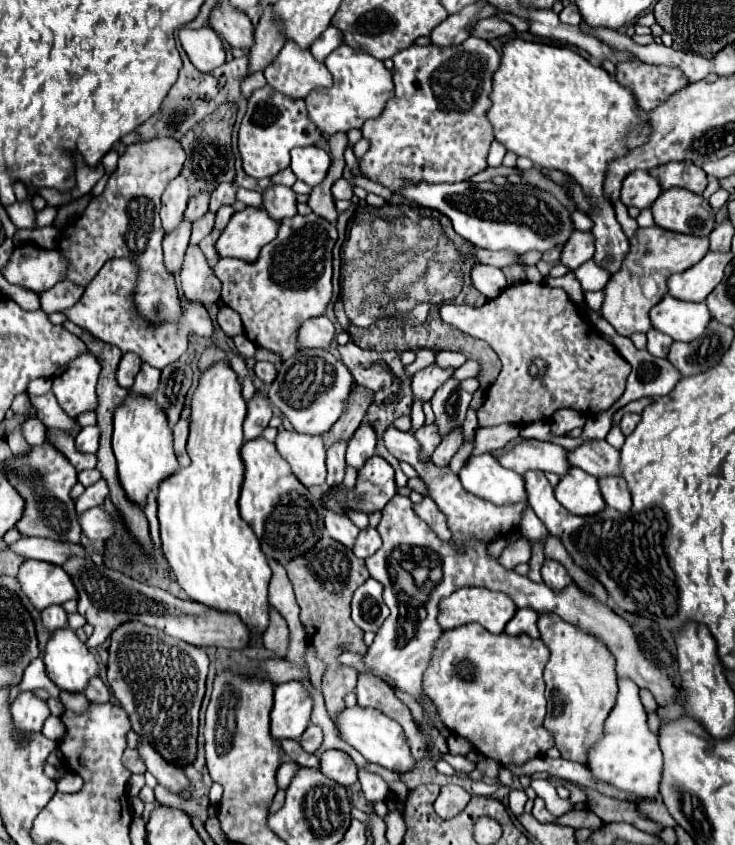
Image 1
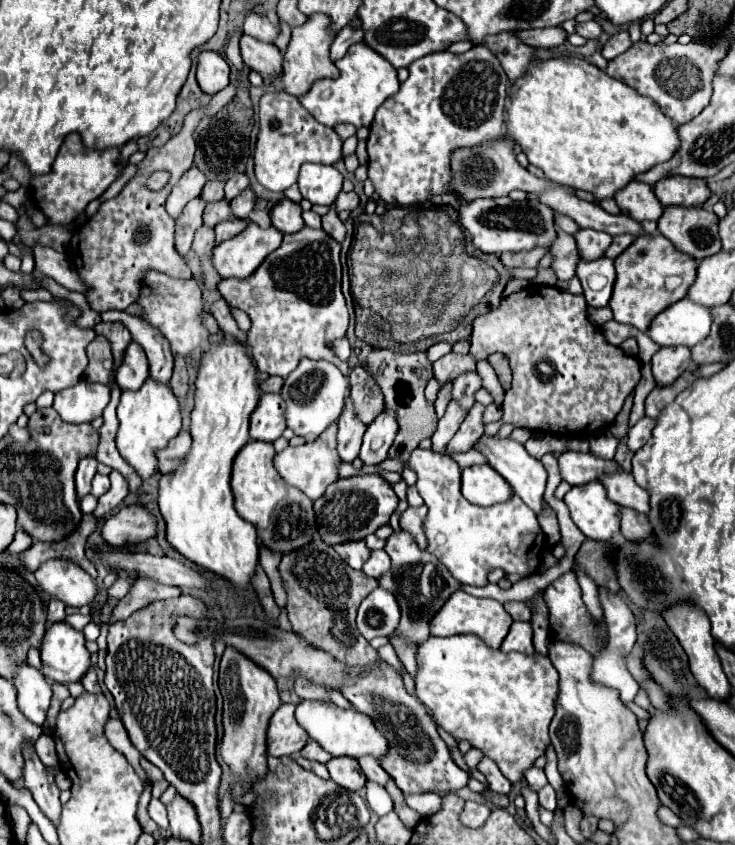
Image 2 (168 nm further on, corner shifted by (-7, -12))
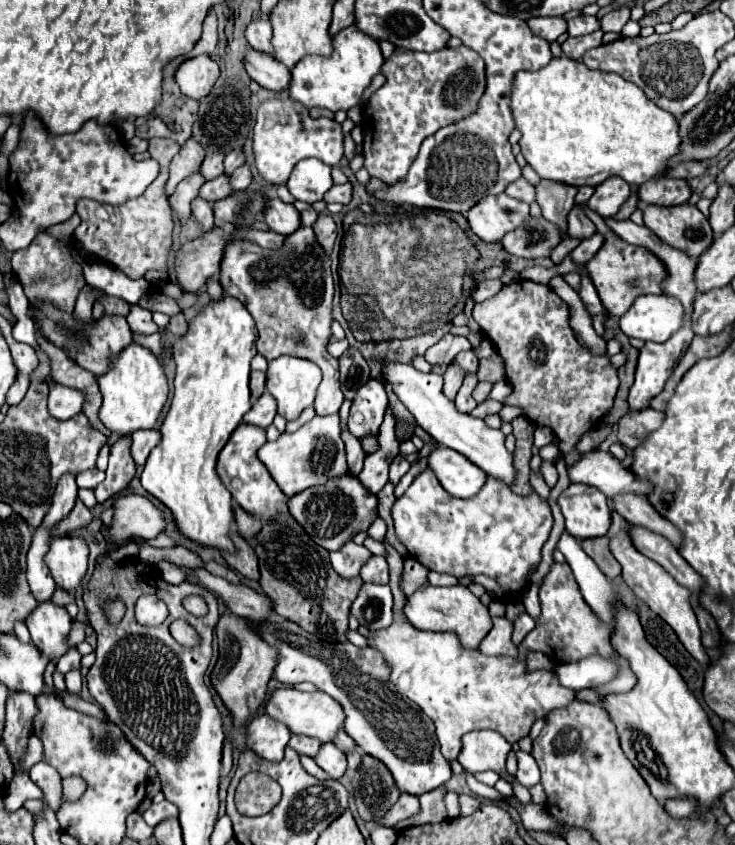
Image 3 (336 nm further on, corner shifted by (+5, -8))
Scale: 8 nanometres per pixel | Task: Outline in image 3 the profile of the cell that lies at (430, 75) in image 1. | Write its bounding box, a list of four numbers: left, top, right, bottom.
[362,46,486,184]

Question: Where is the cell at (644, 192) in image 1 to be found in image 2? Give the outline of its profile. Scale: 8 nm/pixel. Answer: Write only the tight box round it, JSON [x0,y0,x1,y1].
[614,182,662,222]

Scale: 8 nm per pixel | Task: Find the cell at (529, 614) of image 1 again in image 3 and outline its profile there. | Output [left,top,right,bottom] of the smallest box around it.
[478,616,518,656]

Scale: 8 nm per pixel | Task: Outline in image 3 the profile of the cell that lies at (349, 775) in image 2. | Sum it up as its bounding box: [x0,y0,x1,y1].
[314,744,346,780]

